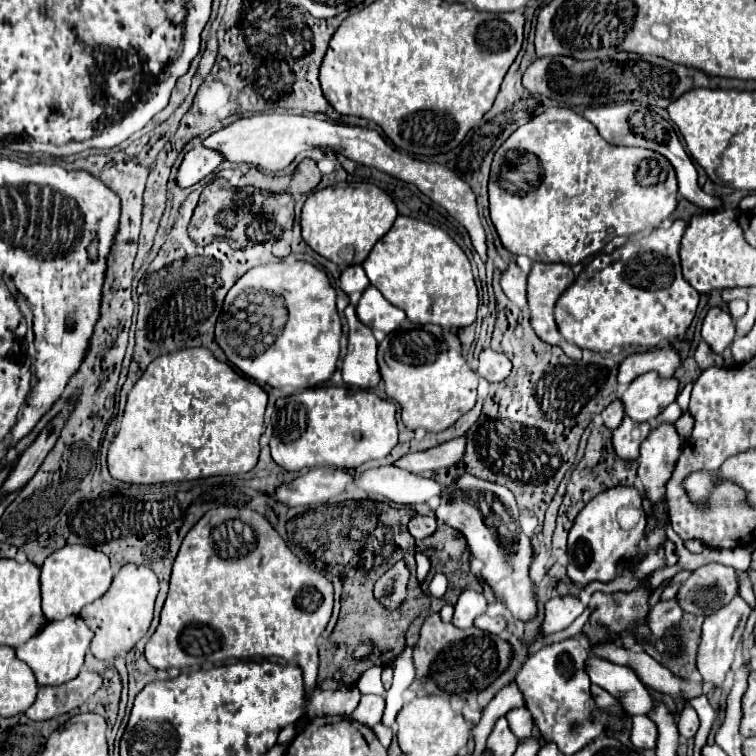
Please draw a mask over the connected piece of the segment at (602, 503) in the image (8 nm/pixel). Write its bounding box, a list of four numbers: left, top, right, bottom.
[568,485,646,585]

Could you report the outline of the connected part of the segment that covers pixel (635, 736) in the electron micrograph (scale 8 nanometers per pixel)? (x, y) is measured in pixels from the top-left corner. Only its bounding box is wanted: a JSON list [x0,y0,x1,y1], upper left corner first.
[630,715,658,749]

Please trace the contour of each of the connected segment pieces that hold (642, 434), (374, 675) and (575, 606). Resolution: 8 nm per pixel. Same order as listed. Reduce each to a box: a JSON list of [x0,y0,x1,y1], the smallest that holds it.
[[612,417,650,461],[358,667,386,695],[542,595,584,635]]

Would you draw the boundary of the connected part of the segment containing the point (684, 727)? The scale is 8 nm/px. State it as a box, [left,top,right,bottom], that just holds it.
[678,705,700,739]

